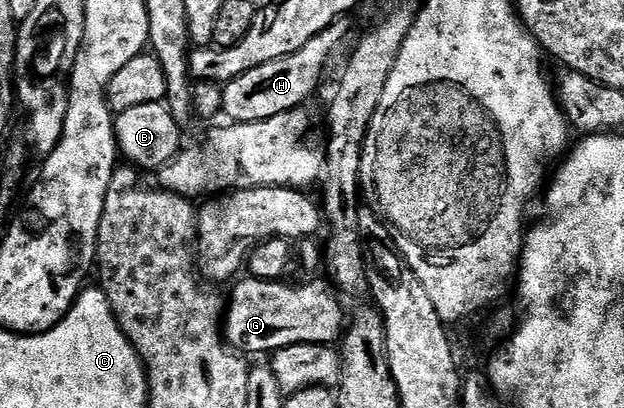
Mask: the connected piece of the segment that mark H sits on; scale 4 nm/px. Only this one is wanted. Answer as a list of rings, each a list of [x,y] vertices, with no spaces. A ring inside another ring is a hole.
[[[343,20],[335,21],[329,28],[313,36],[309,44],[297,48],[297,52],[281,56],[277,60],[269,60],[269,64],[261,64],[226,83],[223,86],[222,113],[227,113],[231,122],[256,122],[281,116],[281,112],[300,109],[304,105],[303,101],[318,88],[327,61],[342,44],[343,37],[347,34],[345,23]]]

